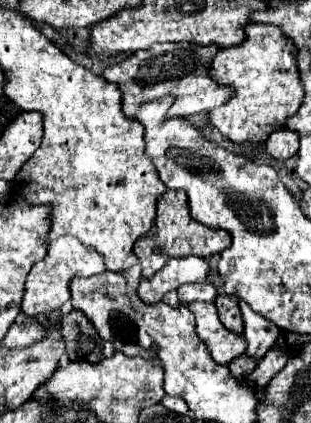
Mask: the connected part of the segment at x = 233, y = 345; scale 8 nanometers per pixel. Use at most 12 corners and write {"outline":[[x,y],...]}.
{"outline":[[191,302],[197,336],[217,364],[245,354],[245,338],[229,332],[215,304]]}

